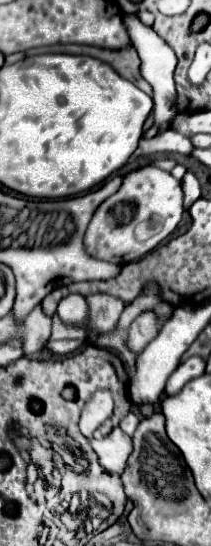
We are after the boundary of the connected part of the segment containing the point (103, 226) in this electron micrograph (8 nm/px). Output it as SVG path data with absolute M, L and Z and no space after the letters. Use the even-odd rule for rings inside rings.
M143 166L139 170L133 170L125 176L123 186L119 192L109 196L101 208L93 214L83 244L89 256L111 262L111 264L129 264L135 260L141 260L145 254L157 248L161 240L165 240L179 224L183 214L183 190L181 182L175 180L169 172L155 168L155 166ZM139 224L149 224L147 236L137 238L135 230Z

